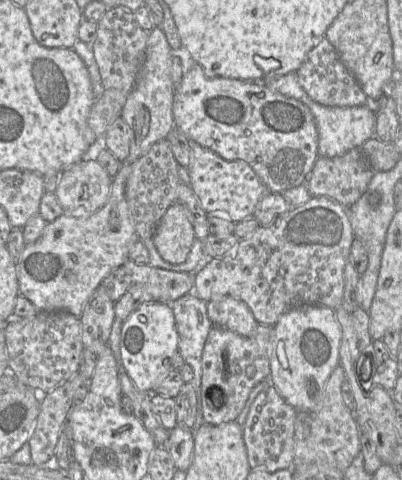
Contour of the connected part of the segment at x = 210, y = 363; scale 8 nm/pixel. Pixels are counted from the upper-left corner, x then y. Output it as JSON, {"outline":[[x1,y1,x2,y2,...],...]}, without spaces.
{"outline":[[259,324,250,336,212,327,201,358,201,410,203,422,220,425,235,421,252,389,270,376,270,343,273,326]]}

